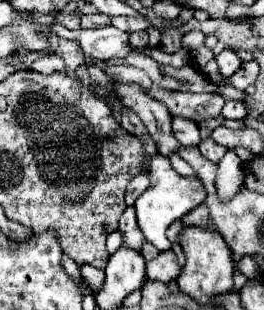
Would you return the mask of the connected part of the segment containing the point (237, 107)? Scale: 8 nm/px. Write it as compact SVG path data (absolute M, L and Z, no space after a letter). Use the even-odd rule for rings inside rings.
M226 101L222 109L224 119L246 119L248 117L248 105L244 101Z

